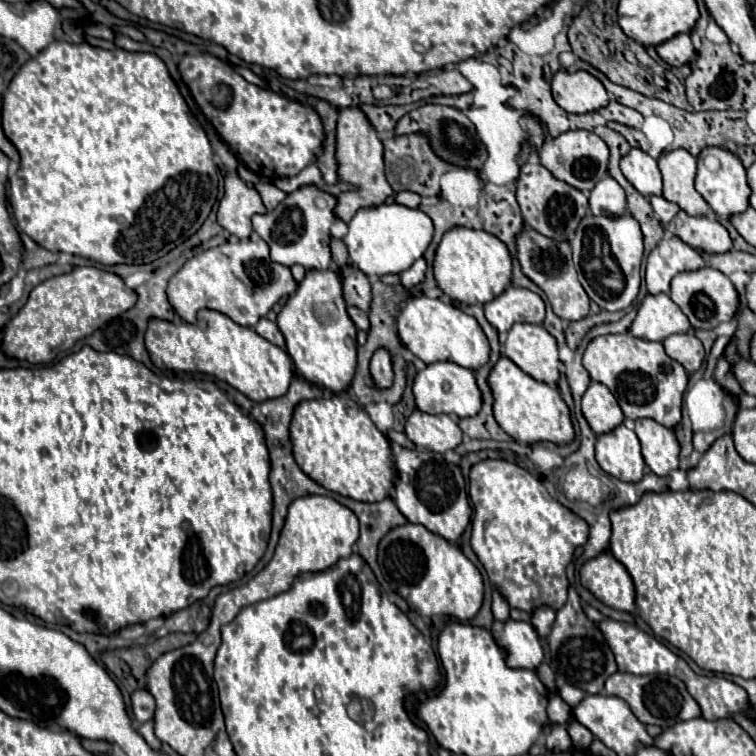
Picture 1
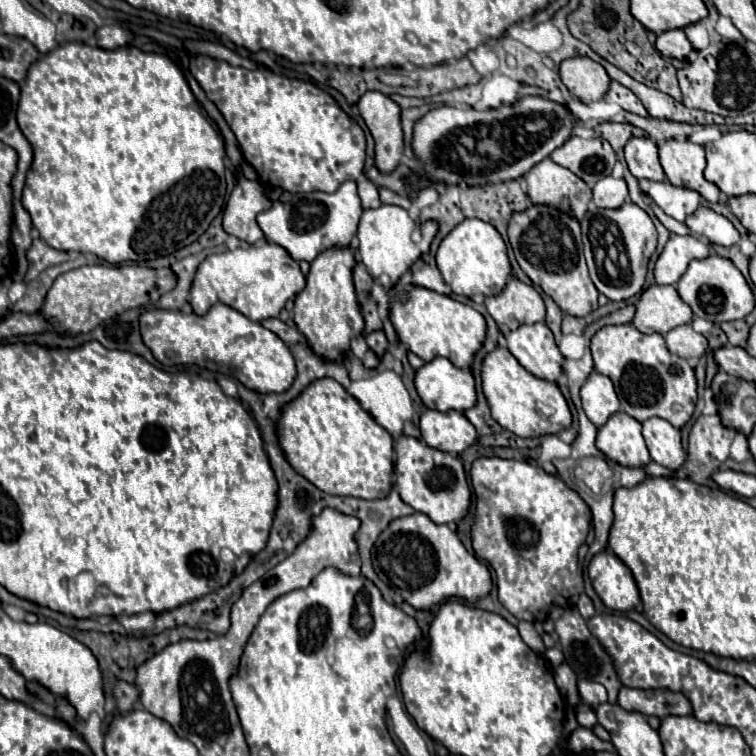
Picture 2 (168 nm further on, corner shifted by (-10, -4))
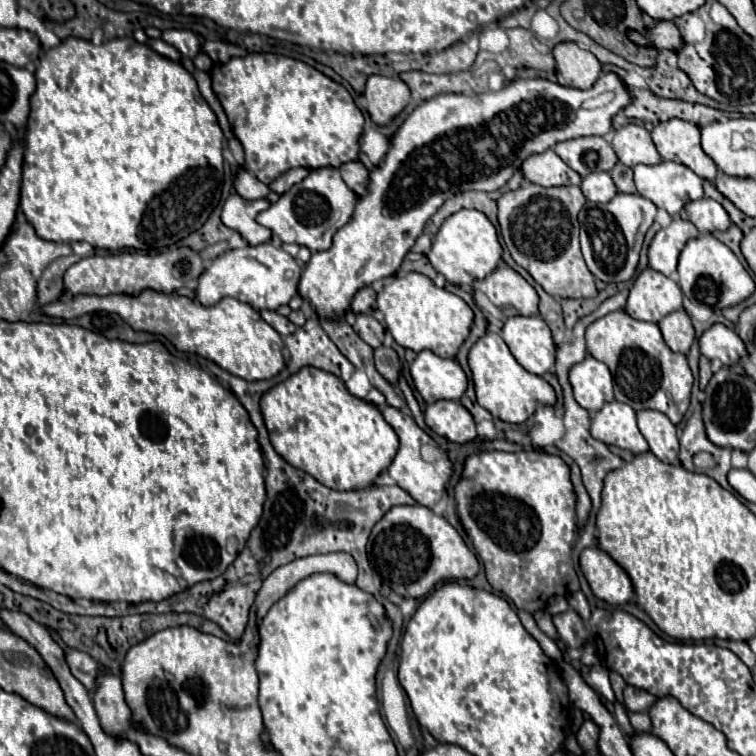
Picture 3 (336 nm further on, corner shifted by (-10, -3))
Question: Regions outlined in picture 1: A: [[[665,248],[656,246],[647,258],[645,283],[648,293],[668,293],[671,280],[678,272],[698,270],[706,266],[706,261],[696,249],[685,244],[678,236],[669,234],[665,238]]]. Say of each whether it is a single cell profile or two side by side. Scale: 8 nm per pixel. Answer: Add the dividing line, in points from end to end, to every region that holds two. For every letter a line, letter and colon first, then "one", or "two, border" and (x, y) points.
A: one

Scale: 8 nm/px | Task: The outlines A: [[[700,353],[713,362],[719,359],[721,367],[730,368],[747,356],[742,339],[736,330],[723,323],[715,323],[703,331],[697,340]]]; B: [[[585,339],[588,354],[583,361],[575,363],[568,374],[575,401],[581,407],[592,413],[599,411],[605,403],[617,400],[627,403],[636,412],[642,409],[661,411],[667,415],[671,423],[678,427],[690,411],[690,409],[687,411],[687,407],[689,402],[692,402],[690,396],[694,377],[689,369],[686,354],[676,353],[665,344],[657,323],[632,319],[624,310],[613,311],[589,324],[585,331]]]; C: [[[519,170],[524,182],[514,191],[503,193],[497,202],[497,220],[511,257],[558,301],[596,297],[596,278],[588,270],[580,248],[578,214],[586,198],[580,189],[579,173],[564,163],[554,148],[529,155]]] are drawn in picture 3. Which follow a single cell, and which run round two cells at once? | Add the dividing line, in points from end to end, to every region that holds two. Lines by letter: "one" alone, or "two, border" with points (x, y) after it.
A: one
B: two, border (588, 354), (592, 354), (608, 368), (613, 379), (614, 399)
C: two, border (524, 180), (529, 180), (543, 186), (579, 186)

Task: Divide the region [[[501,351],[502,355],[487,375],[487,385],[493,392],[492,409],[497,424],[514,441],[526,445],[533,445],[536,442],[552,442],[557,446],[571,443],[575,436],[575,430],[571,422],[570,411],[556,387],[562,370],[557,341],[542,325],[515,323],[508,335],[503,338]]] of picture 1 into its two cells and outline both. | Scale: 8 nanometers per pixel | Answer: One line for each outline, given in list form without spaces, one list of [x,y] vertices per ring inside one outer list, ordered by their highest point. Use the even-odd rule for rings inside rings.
[[[515,323],[503,338],[501,351],[534,380],[557,385],[562,370],[558,345],[542,325]]]
[[[501,355],[487,375],[487,385],[493,395],[493,414],[497,424],[514,441],[526,445],[552,442],[555,445],[571,443],[575,436],[569,408],[556,386],[548,386],[523,372],[515,362]]]

